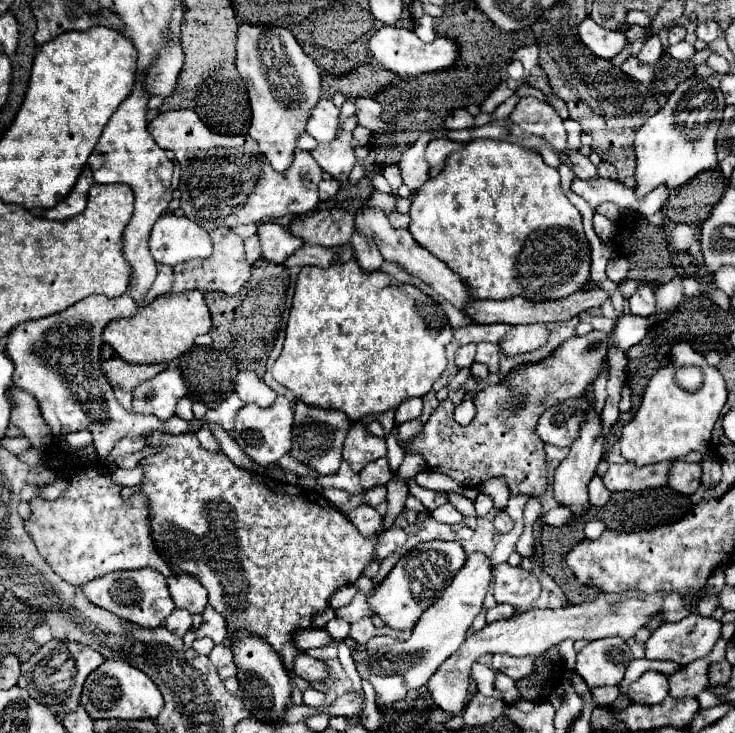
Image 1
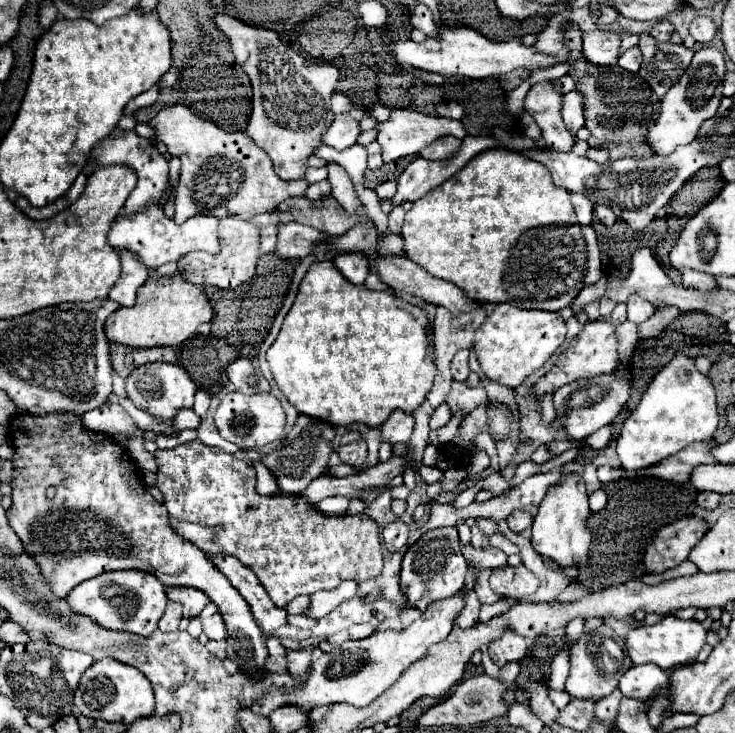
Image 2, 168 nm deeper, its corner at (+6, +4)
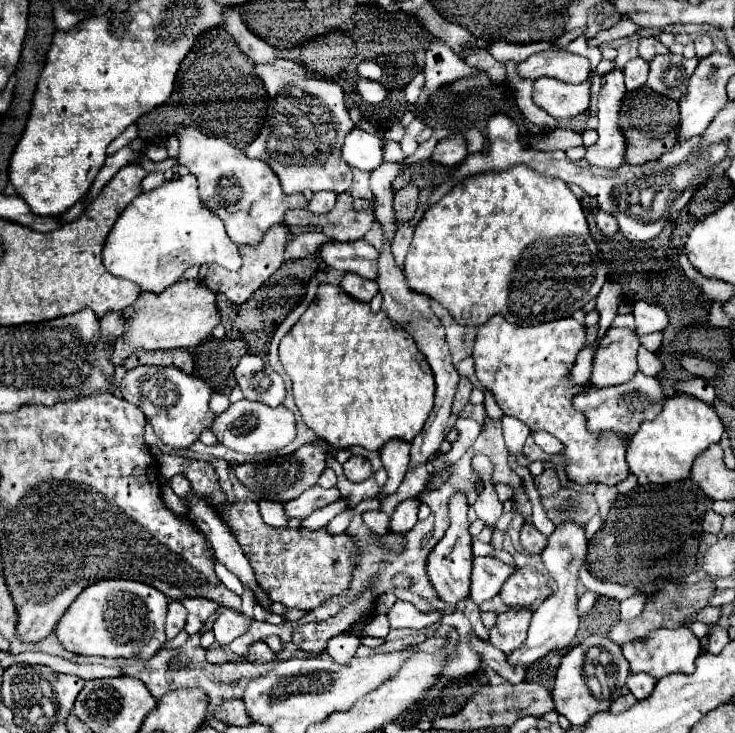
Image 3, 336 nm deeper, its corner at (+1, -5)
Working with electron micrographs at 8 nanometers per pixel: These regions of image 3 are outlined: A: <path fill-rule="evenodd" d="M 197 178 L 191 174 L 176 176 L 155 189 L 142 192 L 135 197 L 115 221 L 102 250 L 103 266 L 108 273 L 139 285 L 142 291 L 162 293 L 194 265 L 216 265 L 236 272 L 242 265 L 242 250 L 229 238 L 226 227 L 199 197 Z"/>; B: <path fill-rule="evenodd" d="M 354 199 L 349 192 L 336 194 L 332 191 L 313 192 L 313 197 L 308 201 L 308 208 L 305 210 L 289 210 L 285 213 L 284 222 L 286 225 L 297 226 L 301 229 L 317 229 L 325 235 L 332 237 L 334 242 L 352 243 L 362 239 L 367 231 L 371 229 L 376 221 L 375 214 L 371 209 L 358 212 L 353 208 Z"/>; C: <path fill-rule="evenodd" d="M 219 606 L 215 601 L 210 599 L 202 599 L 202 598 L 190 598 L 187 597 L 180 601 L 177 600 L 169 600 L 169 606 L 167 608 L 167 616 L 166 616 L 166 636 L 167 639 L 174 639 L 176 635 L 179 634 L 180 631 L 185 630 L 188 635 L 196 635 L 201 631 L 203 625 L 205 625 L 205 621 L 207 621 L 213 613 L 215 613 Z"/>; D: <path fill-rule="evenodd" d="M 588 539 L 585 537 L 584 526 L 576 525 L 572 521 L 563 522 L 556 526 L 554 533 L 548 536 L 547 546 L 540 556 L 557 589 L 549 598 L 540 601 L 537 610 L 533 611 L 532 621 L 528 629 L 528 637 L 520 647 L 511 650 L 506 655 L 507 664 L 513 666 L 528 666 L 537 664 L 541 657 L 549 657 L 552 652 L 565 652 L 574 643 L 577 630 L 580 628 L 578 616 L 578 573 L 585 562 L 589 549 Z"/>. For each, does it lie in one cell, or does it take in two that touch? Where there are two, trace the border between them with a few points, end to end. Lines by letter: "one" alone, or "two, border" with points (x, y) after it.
A: one
B: two, border (337, 194), (333, 207), (327, 212), (315, 214), (307, 209)
C: two, border (180, 601), (187, 612), (184, 629)
D: one

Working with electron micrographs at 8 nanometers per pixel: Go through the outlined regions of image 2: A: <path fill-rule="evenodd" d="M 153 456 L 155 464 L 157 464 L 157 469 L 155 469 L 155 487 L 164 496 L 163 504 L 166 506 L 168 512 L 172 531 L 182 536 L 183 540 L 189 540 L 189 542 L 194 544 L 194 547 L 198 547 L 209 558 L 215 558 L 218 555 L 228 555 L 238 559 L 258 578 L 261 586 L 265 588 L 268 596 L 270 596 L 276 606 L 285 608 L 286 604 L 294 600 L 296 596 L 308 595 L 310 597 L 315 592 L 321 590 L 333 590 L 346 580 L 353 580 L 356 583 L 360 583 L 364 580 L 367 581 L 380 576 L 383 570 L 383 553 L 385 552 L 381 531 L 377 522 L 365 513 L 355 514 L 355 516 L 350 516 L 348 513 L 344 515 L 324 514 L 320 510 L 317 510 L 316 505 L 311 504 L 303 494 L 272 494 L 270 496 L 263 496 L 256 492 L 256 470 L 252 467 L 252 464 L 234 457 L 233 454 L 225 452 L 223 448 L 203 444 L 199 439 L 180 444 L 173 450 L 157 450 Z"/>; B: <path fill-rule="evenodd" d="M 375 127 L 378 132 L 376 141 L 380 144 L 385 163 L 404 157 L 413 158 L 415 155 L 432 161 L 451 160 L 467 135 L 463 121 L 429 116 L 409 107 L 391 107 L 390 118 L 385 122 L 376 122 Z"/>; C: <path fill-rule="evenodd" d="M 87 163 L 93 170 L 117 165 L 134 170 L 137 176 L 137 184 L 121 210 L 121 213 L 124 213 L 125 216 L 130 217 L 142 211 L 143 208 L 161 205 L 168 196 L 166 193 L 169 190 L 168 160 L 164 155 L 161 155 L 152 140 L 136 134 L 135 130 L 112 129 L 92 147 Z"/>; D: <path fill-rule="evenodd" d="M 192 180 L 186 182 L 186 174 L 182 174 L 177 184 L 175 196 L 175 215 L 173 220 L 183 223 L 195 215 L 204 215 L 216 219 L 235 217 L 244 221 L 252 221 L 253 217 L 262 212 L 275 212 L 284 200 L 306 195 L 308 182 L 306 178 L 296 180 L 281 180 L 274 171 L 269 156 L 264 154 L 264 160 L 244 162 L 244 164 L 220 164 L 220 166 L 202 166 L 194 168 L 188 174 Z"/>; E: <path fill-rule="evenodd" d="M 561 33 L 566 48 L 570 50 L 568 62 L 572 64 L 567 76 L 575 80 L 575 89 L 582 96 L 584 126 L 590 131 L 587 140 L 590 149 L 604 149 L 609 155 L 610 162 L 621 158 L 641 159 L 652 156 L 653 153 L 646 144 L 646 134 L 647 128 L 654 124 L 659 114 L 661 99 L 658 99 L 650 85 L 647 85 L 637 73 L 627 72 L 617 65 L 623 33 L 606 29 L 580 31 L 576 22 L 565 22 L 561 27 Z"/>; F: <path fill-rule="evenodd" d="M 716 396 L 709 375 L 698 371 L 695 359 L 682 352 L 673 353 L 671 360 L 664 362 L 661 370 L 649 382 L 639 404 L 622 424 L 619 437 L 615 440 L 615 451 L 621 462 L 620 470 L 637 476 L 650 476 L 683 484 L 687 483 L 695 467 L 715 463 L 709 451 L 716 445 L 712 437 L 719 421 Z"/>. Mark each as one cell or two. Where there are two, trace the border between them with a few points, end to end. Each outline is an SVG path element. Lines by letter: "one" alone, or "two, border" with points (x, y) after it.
A: one
B: two, border (460, 141), (454, 135), (439, 136), (421, 154)
C: one
D: one
E: two, border (583, 31), (580, 35), (583, 55), (598, 65), (616, 65)
F: two, border (712, 441), (690, 443), (656, 463), (641, 467), (631, 473)

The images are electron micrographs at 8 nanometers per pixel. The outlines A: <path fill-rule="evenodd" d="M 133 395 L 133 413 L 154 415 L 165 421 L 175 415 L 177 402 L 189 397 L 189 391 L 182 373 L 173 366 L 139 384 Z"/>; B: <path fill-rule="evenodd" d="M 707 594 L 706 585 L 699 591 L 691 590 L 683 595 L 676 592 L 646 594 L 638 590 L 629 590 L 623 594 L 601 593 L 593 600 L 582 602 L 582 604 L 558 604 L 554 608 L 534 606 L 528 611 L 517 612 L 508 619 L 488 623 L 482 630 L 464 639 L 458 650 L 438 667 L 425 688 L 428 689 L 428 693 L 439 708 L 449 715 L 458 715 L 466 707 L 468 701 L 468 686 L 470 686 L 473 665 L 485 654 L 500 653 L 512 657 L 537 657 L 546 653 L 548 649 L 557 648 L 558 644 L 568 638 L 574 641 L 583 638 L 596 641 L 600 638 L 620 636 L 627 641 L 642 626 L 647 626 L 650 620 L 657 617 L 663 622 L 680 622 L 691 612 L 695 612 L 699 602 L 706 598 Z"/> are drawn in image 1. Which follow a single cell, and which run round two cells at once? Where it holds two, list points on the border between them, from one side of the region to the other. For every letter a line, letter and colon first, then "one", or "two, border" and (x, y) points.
A: one
B: one

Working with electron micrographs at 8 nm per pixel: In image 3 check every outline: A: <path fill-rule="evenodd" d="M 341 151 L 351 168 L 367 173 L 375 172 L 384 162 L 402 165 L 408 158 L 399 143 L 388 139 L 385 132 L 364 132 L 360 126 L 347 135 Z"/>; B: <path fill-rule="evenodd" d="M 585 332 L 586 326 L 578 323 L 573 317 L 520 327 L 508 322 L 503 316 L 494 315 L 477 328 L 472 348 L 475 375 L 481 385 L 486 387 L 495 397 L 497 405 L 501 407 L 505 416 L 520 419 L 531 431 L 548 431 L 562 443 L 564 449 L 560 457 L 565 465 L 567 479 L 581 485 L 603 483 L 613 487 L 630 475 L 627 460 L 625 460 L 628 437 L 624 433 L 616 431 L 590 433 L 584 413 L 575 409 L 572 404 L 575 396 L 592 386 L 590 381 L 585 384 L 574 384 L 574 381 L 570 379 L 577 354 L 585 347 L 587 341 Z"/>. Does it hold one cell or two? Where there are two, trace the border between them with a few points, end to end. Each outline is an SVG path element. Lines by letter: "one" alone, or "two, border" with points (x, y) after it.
A: two, border (380, 134), (382, 148), (383, 162)
B: one

